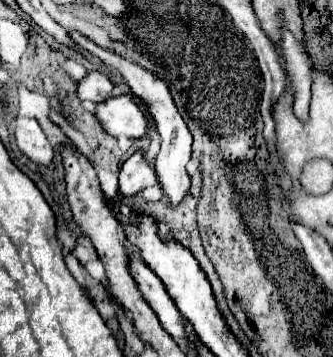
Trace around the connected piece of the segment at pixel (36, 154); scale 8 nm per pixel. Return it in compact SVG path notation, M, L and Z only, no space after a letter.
M16 117L16 145L40 167L48 167L54 159L54 147L48 143L48 137L36 119Z

